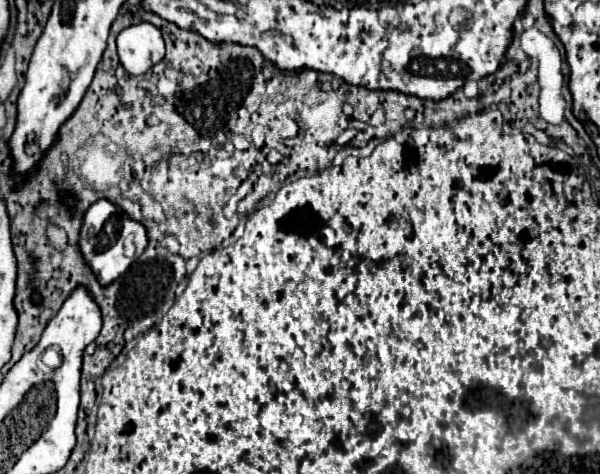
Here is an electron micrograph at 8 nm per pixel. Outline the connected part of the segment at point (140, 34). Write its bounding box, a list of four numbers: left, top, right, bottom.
[116,21,164,75]

